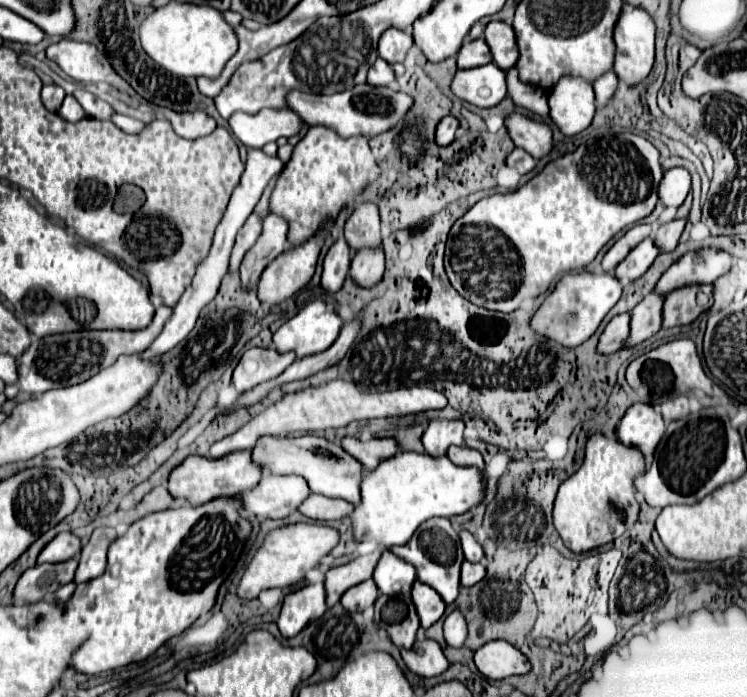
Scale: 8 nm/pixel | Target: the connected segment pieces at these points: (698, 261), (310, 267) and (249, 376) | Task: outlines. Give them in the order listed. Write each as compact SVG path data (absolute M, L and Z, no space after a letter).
M703 248L679 258L657 282L655 292L667 296L669 292L693 284L711 284L731 268L731 256L717 248Z
M315 238L303 246L285 250L277 256L261 274L257 284L257 296L261 304L281 304L291 298L297 290L307 286L315 274L315 264L321 246L315 244Z
M249 348L235 366L231 384L239 394L247 392L261 382L279 376L293 362L295 362L293 352L277 354L275 348Z

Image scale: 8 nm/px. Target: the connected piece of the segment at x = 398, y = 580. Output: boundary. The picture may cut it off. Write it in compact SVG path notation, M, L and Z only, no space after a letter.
M385 550L381 554L381 560L375 566L373 572L373 580L379 588L379 592L387 594L387 596L395 596L401 590L407 590L413 586L417 574L415 568L411 564L407 564L405 560L393 556L393 552Z

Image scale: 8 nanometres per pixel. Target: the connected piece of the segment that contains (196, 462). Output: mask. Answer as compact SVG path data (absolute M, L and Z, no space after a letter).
M249 450L231 452L217 460L189 456L177 468L171 470L167 490L175 500L187 500L191 504L205 504L217 496L243 494L247 488L253 488L259 482L259 474L261 470L253 464L253 460L249 460Z

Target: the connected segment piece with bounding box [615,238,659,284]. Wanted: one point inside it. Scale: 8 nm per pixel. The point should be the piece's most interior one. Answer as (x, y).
(642, 257)

